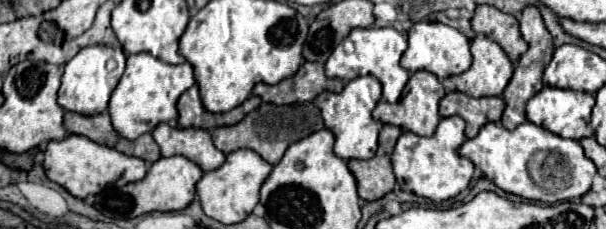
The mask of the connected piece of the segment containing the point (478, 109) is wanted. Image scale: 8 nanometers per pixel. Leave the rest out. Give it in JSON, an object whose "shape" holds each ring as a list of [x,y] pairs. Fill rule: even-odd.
{"shape":[[[447,93],[441,103],[439,103],[439,113],[441,117],[451,117],[451,115],[459,115],[465,119],[467,129],[465,135],[467,137],[475,137],[479,133],[479,129],[493,121],[501,121],[505,109],[505,101],[501,97],[471,97],[467,93]]]}

